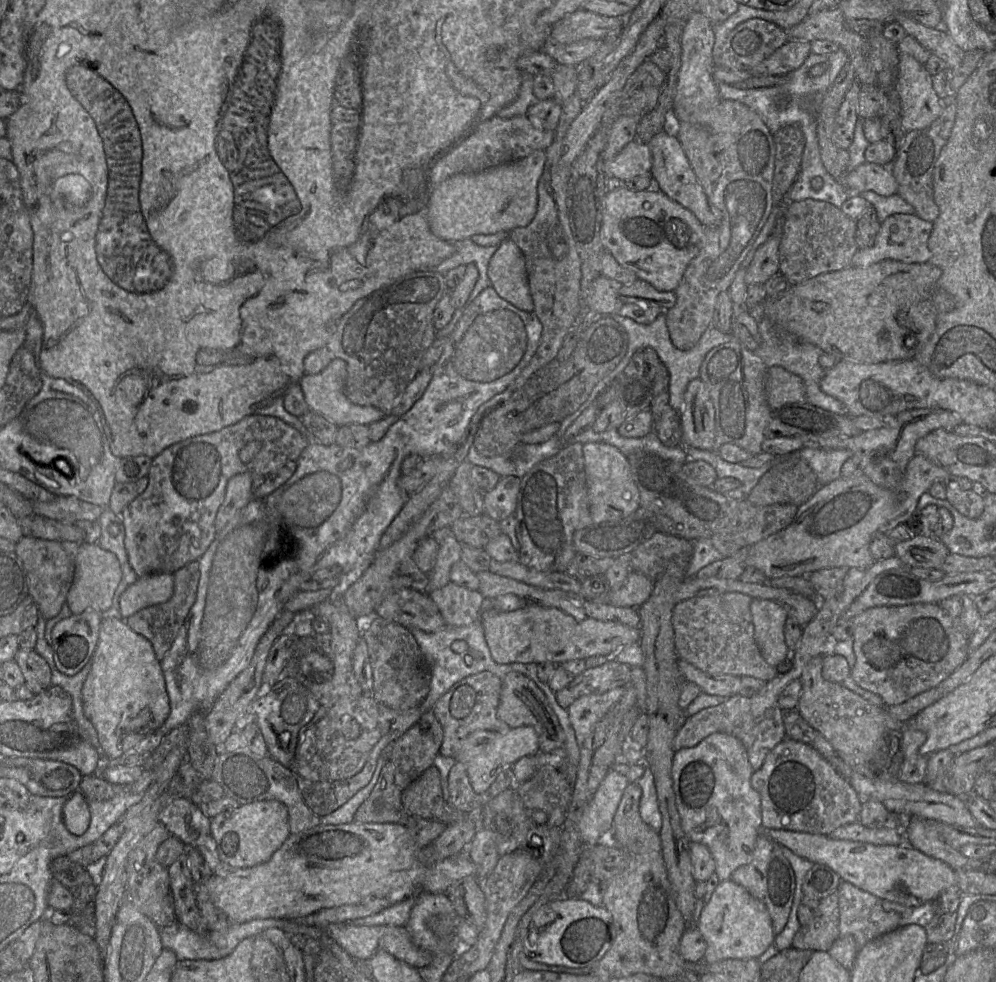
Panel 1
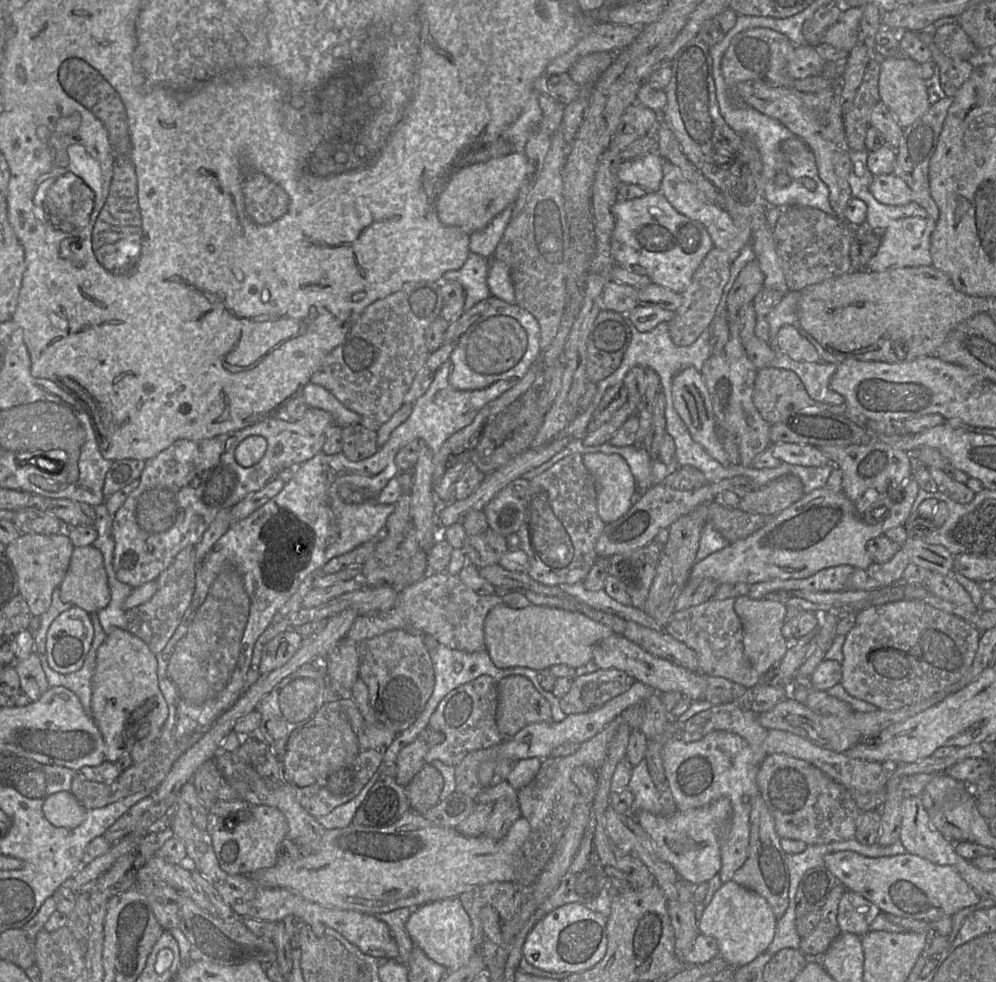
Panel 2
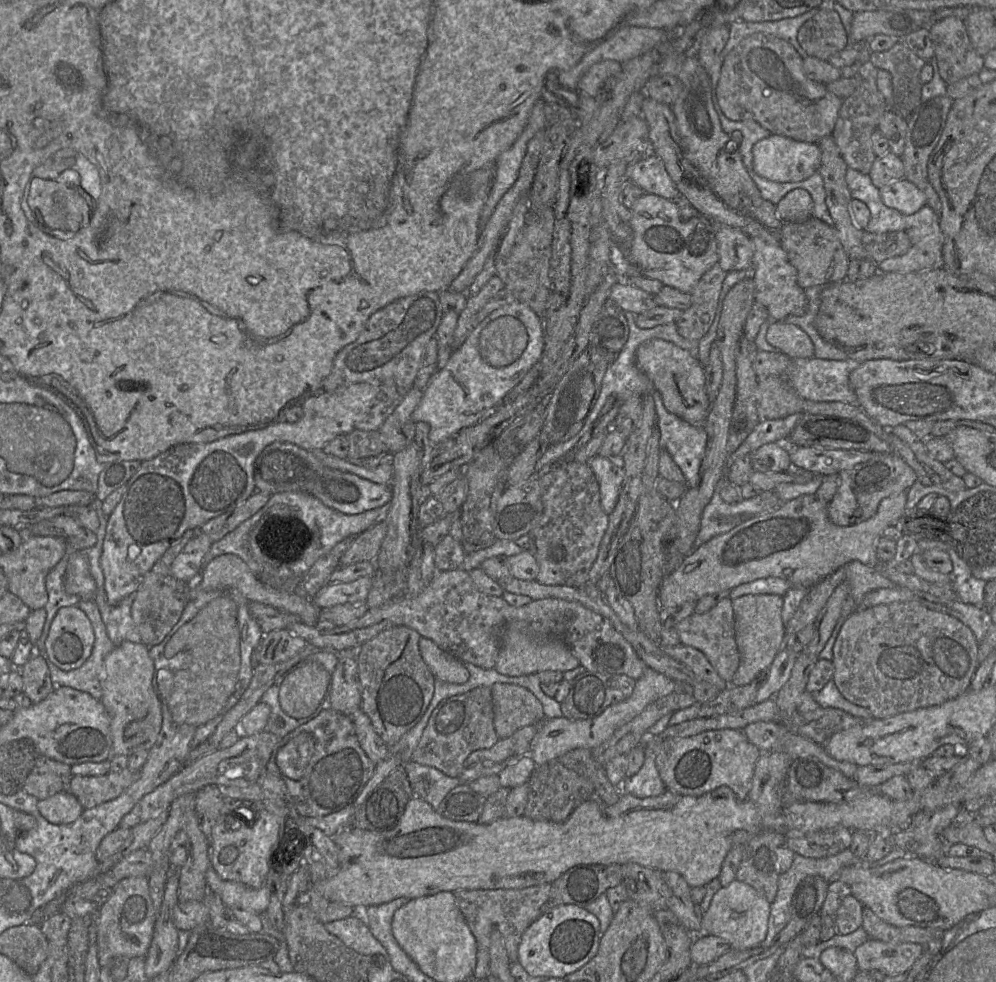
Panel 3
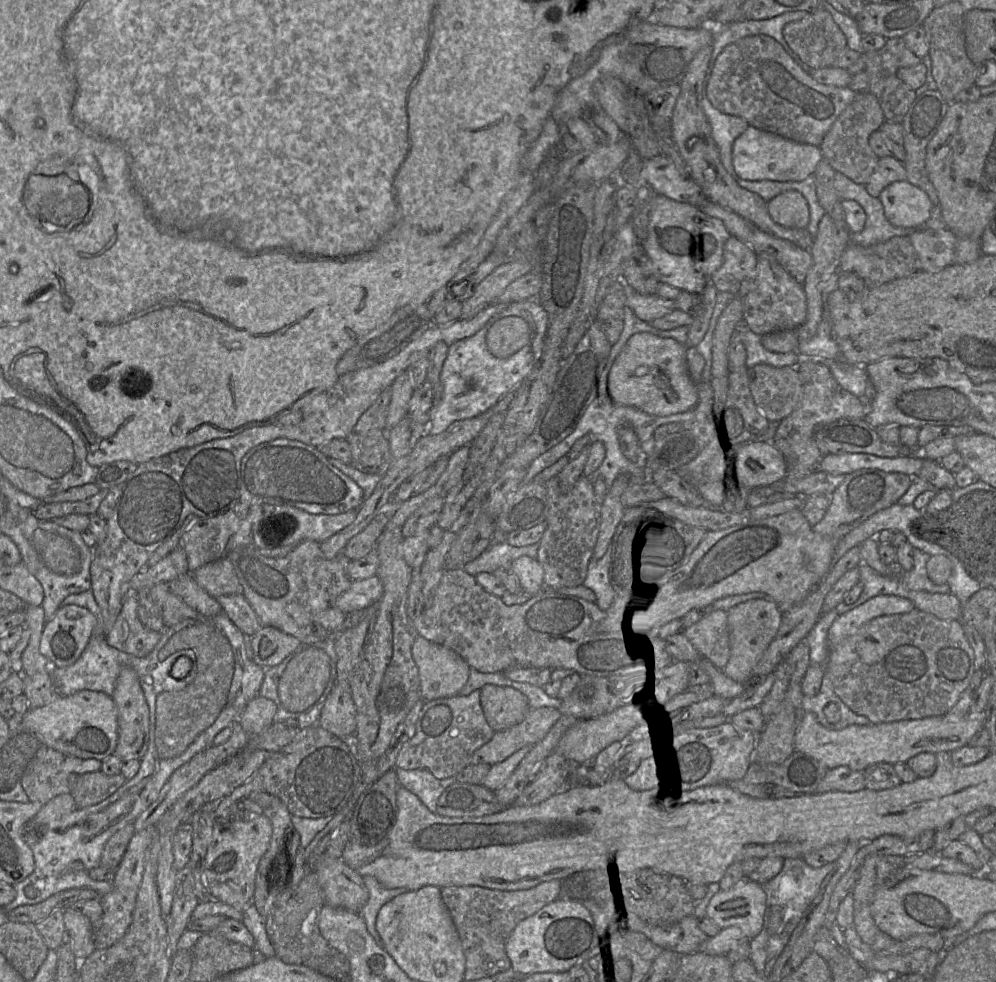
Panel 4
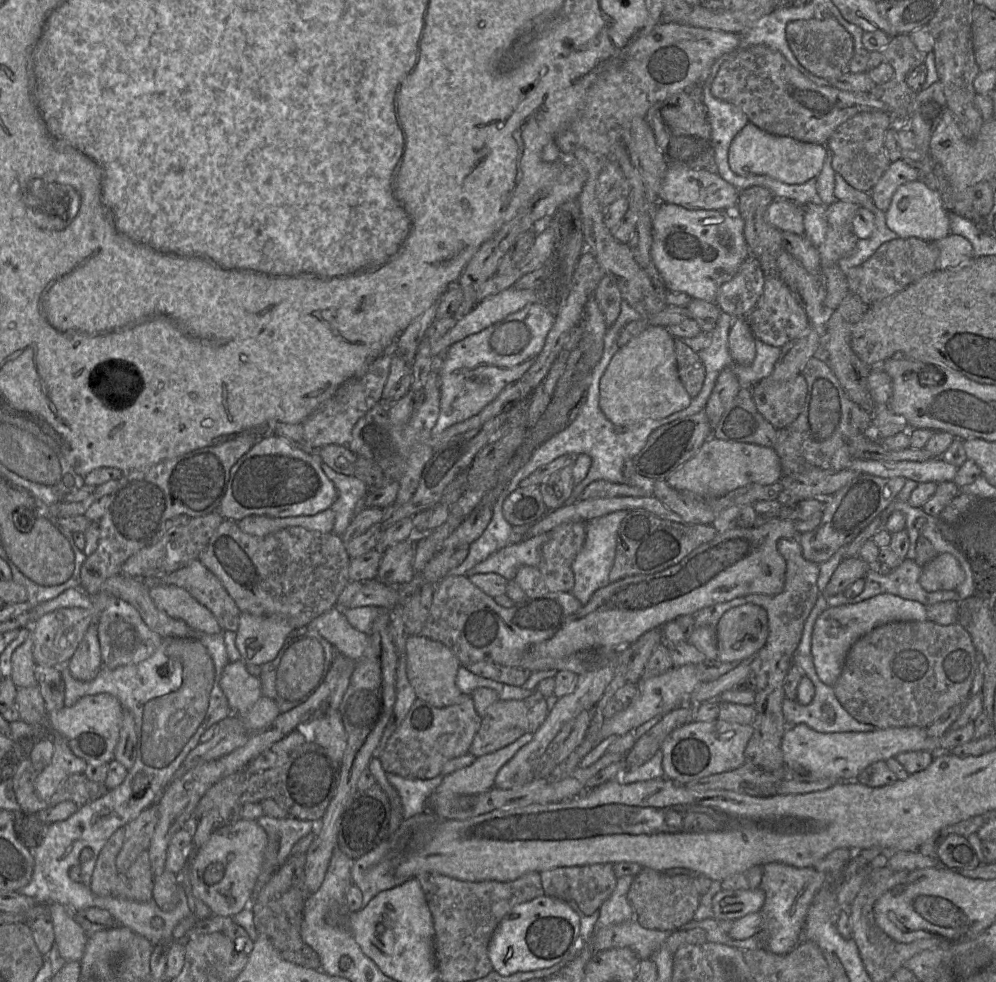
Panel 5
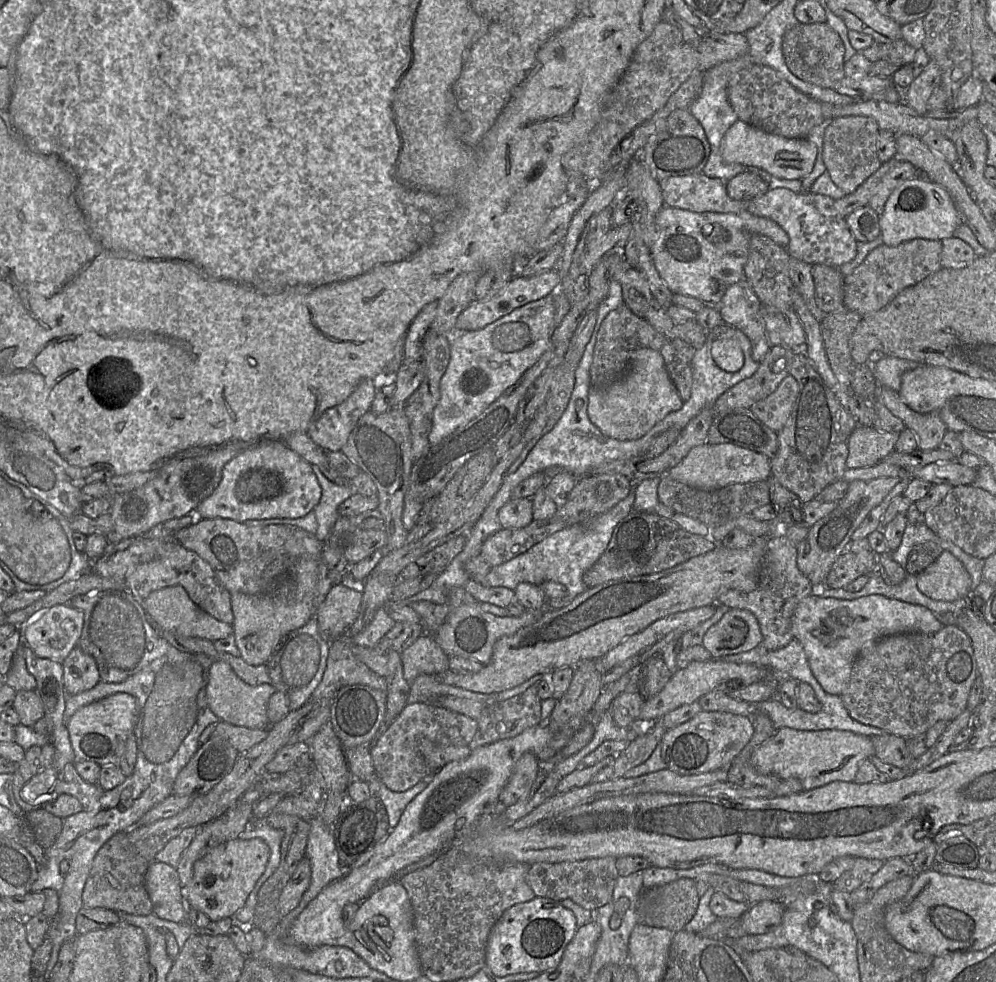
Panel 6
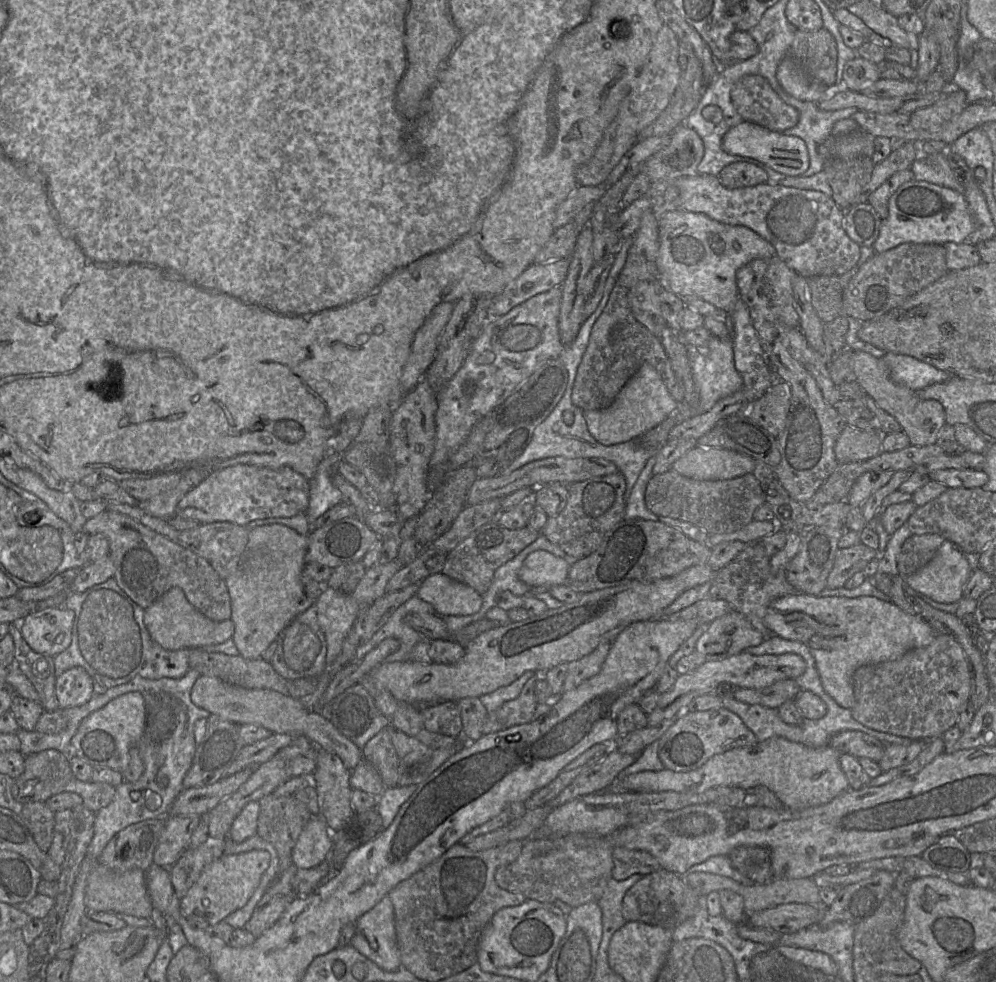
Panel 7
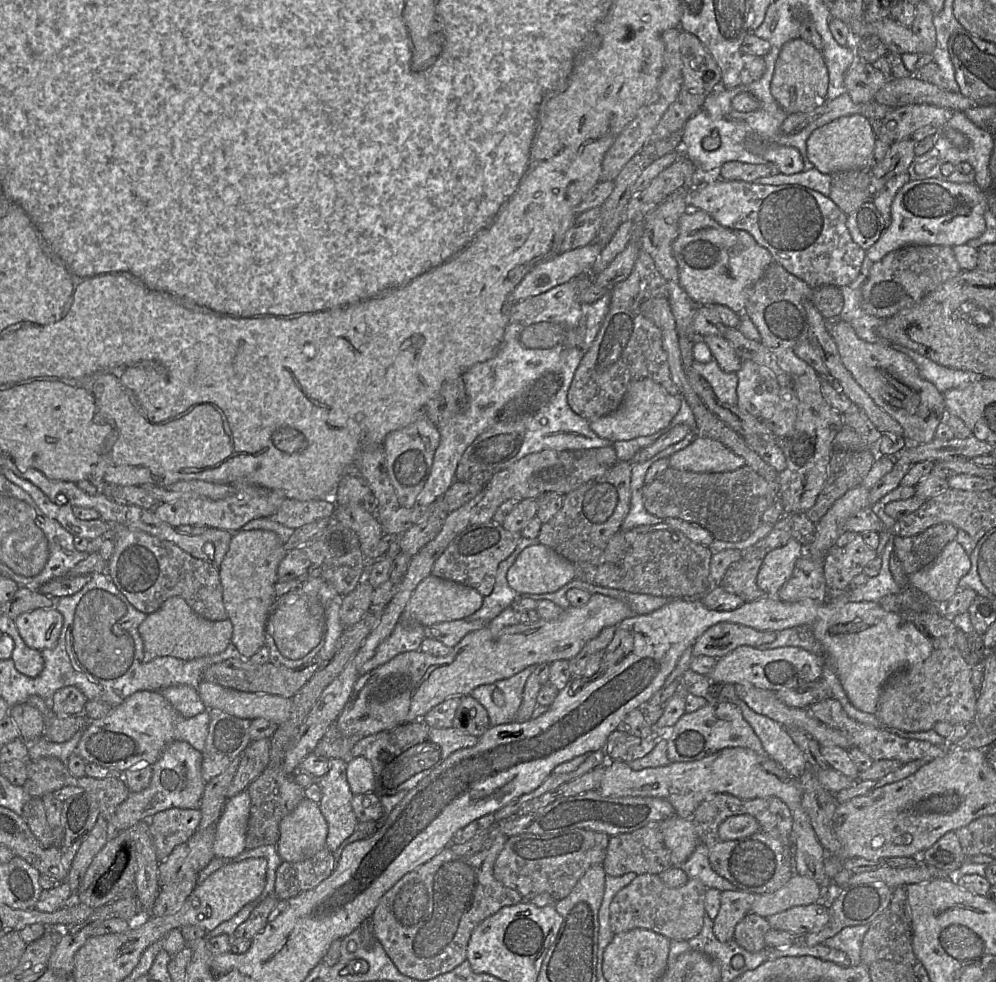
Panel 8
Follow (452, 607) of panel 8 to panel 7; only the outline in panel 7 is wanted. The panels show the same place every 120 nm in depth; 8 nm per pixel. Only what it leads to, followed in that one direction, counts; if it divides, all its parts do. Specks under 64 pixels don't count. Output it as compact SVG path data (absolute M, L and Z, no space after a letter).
M442 573L420 582L416 596L430 604L441 617L475 614L482 606L482 595Z

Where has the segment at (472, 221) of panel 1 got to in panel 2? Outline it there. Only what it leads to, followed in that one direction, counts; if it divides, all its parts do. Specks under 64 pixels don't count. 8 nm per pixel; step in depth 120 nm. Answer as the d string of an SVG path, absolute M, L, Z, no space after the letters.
M524 152L461 166L451 174L436 198L437 216L443 224L457 226L468 234L479 231L514 204L527 174L528 159Z

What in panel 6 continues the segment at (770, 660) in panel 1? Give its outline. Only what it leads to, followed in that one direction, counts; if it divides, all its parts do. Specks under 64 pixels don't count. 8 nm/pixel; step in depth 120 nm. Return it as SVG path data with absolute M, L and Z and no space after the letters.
M729 609L706 632L702 646L712 659L750 651L761 646L763 636L756 616L745 609Z

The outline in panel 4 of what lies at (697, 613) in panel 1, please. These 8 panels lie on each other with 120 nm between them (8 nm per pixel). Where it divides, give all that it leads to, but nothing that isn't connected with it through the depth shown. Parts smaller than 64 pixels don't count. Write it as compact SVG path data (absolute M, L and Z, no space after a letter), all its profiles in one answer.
M713 610L682 632L703 658L724 669L730 658L726 611Z

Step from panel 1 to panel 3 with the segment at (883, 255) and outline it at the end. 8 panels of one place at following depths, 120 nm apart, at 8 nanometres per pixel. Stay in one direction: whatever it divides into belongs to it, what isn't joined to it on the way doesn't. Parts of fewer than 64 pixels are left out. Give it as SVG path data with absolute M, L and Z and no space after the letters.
M933 221L929 225L911 227L905 232L911 247L905 254L877 264L879 273L909 273L943 268L944 237L938 221Z

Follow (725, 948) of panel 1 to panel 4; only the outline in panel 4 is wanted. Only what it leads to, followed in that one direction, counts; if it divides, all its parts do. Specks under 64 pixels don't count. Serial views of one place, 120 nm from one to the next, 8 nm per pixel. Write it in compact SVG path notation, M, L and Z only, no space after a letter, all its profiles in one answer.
M744 878L711 898L706 917L721 929L738 926L753 939L763 929L765 910L766 894L762 885Z

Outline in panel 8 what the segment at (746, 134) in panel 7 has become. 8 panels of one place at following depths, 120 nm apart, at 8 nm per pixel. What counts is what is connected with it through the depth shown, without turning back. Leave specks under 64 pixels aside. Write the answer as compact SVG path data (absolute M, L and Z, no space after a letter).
M752 134L745 142L745 148L751 153L774 163L782 174L792 175L804 171L801 154L794 147L781 146L765 141L759 134Z

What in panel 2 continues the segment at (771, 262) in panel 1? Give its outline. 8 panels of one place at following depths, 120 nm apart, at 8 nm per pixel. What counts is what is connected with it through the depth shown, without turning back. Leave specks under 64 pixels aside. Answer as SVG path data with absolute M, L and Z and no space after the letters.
M755 259L742 269L728 294L726 302L727 319L736 318L741 308L752 303L763 287L764 274Z

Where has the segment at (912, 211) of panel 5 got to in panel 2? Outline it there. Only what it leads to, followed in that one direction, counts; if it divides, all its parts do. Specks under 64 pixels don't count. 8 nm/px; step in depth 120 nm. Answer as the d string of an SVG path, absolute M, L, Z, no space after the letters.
M893 173L874 176L870 190L875 199L882 204L901 206L913 202L908 184Z

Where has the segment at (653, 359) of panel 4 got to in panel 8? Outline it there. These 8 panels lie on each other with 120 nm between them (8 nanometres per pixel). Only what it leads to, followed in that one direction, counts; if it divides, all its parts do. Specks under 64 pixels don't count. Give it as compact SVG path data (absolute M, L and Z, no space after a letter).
M650 378L630 383L621 406L614 412L590 422L591 429L601 438L612 443L648 436L669 425L681 406L678 396L670 395L661 385Z

